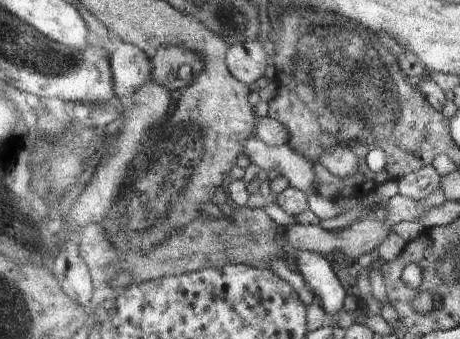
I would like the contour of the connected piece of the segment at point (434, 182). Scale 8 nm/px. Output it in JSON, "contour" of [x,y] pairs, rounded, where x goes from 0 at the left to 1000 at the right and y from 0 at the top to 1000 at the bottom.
{"contour":[[[939,487],[904,501],[870,528],[872,569],[915,596],[961,552],[961,516]]]}

